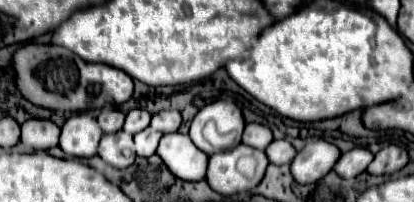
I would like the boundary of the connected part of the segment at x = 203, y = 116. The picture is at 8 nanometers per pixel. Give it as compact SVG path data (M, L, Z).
M217 99L209 105L205 105L203 109L199 109L199 113L195 115L195 119L191 121L191 131L189 131L189 137L191 141L207 155L213 155L217 149L213 149L211 143L205 141L205 137L201 135L201 129L207 121L215 121L217 123L217 129L219 133L239 133L243 131L245 127L245 121L243 121L243 115L241 115L241 109L233 103L233 101L225 101L225 99Z

